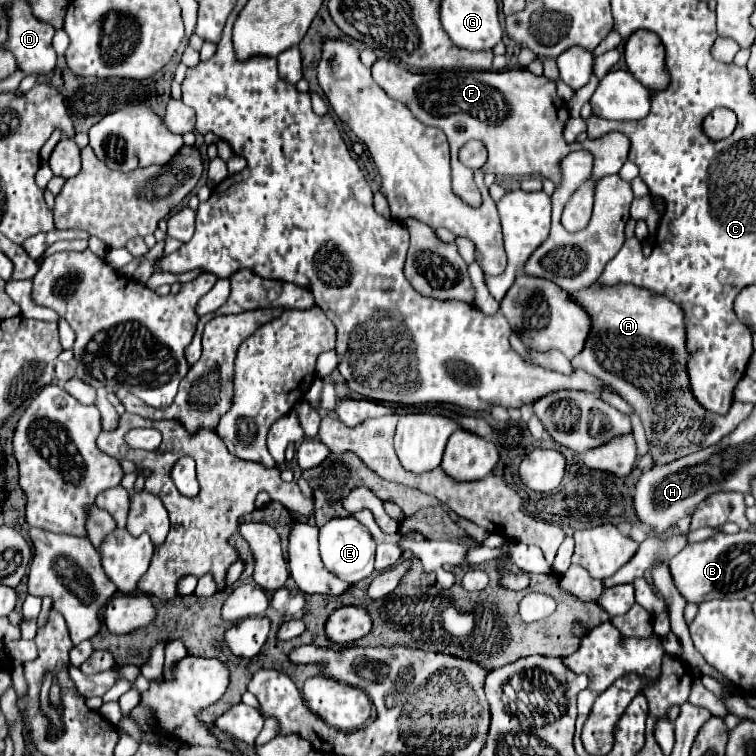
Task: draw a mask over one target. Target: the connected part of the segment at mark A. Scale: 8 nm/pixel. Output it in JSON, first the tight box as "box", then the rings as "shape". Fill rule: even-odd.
{"box":[569,283,753,465],"shape":[[[593,283],[591,287],[569,293],[569,299],[581,305],[591,319],[585,347],[571,359],[571,365],[609,383],[617,395],[633,405],[643,421],[657,465],[719,443],[749,417],[753,405],[747,405],[747,409],[733,409],[737,413],[713,415],[695,403],[685,371],[687,349],[683,311],[667,297],[631,283]]]}

